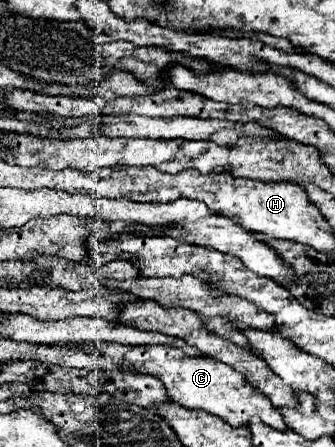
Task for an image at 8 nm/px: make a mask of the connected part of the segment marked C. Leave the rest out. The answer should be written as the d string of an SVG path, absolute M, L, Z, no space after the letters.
M80 343L80 345L72 345L72 347L86 349L86 351L92 351L96 355L108 355L118 365L130 365L132 363L140 373L148 373L148 375L158 377L164 383L168 397L186 409L206 411L210 415L224 419L226 423L230 423L234 427L246 427L252 417L258 417L262 423L266 423L278 431L288 429L282 413L274 405L270 405L268 397L262 395L262 391L254 389L254 385L250 385L242 377L242 373L238 373L236 369L230 369L230 365L220 363L212 357L188 357L180 349L164 347L164 345L130 347L130 345L120 345L120 343L98 343L98 345Z

